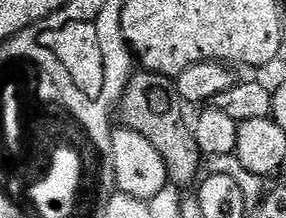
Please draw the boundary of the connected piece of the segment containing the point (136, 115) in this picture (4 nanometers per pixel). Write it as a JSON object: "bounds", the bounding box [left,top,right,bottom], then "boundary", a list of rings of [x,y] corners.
{"bounds":[119,71,204,191],"boundary":[[[140,71],[133,74],[124,94],[119,101],[119,121],[125,128],[137,131],[140,135],[150,139],[154,149],[162,155],[163,162],[167,165],[169,184],[180,191],[186,191],[192,183],[199,180],[200,165],[204,163],[204,156],[194,139],[191,124],[184,121],[182,111],[184,103],[177,95],[173,80],[164,74]]]}

